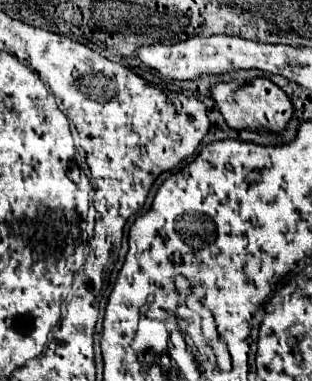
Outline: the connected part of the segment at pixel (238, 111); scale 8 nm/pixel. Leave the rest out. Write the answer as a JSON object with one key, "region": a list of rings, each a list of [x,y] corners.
{"region":[[[258,77],[250,85],[242,85],[236,91],[238,91],[238,95],[234,95],[232,85],[228,85],[228,83],[218,83],[212,89],[212,97],[218,103],[220,113],[224,115],[230,129],[236,129],[236,131],[242,131],[242,129],[254,131],[256,129],[262,133],[284,133],[286,131],[286,125],[290,123],[290,119],[294,115],[294,105],[278,85],[274,85],[272,81],[268,81],[264,77]]]}

